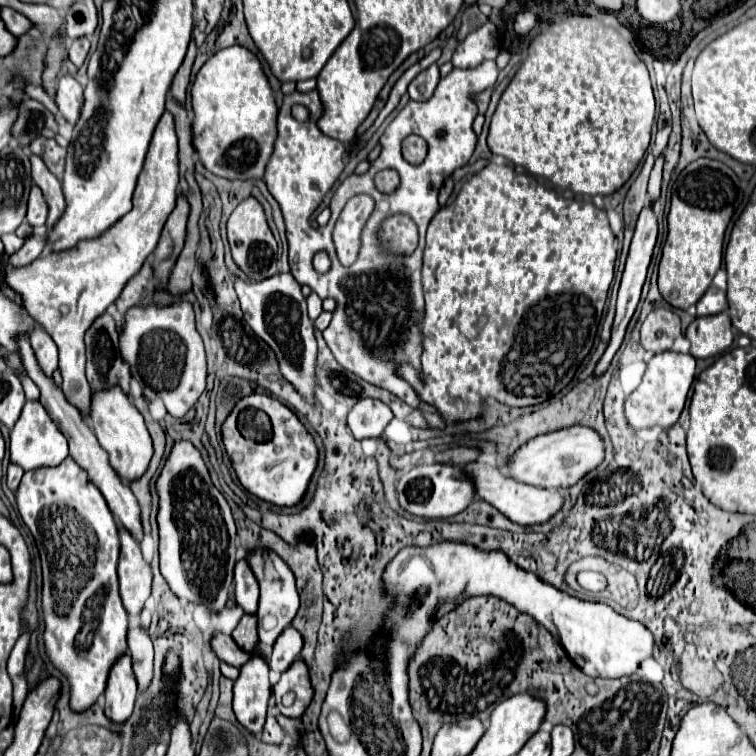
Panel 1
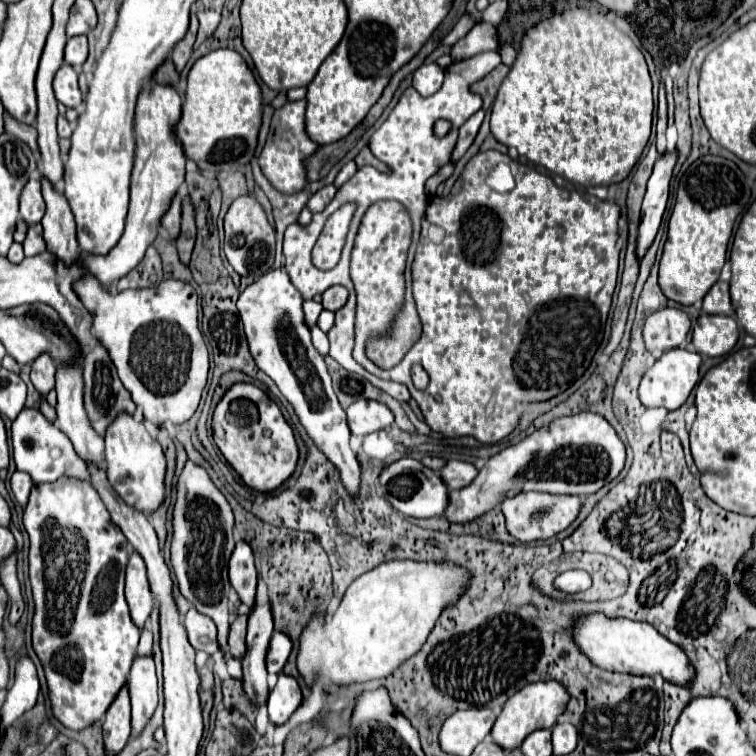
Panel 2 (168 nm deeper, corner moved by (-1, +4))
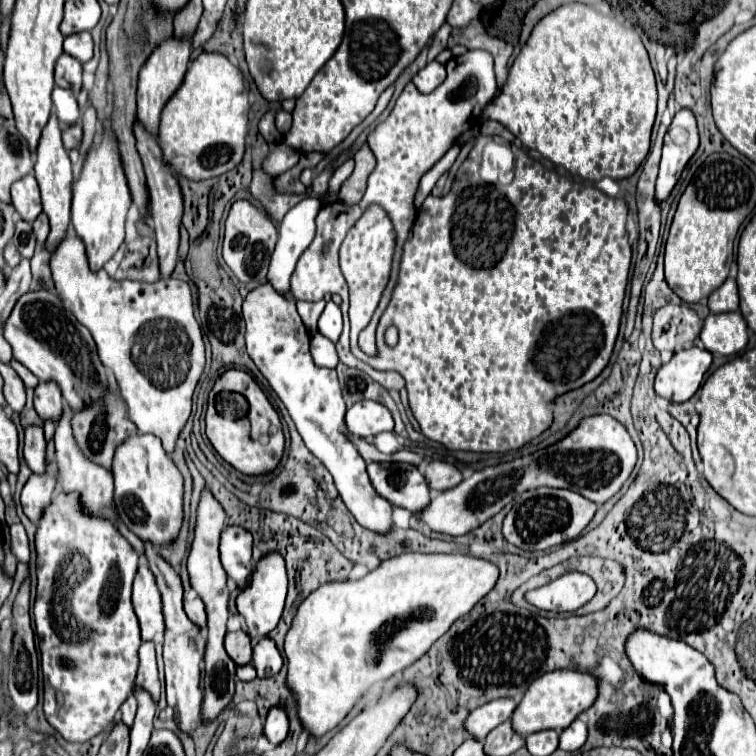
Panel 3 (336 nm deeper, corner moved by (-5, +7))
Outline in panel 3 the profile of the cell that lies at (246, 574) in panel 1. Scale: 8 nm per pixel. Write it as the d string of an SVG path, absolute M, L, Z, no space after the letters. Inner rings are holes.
M228 525L220 537L220 559L228 577L242 589L252 575L252 535L238 525Z

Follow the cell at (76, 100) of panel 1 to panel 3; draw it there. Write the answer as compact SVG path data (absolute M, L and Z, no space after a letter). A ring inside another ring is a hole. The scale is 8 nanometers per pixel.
M62 53L56 61L54 77L58 87L72 89L74 93L78 93L82 89L82 63L68 57L68 53Z

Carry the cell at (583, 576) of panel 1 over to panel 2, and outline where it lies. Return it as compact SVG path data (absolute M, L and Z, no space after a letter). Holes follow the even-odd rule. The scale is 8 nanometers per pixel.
M568 570L568 572L562 572L554 580L554 586L568 592L568 594L576 594L576 592L588 590L592 586L592 578L584 570Z

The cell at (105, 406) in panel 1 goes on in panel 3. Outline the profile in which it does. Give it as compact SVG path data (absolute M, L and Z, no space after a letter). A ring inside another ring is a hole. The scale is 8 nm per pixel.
M154 435L128 437L116 449L114 465L114 503L122 523L142 541L150 541L156 549L172 545L184 521L184 479L172 457L162 449Z

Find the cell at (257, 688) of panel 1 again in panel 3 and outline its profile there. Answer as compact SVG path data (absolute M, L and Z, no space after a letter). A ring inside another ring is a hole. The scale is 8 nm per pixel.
M270 551L268 555L264 555L254 565L254 571L252 571L252 577L250 577L248 585L236 597L236 609L244 617L250 637L254 637L254 639L256 637L266 637L278 625L278 621L282 617L284 601L286 601L286 591L288 591L288 575L286 575L284 557L280 553Z

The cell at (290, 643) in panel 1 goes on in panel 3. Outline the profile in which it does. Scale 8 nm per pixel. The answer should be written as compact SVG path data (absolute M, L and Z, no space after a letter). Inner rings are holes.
M268 637L260 639L252 651L252 665L258 677L274 677L282 669L282 655L276 649L276 643Z

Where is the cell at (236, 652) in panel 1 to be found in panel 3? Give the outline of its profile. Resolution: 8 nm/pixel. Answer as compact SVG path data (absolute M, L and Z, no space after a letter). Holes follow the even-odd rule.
M196 597L194 601L186 601L184 603L184 611L190 617L190 621L194 621L196 625L204 627L206 625L206 611L204 611L204 603Z

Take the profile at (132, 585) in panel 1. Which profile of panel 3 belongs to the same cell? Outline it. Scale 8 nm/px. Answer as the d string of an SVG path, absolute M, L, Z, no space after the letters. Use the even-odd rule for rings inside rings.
M140 567L136 573L132 605L134 605L134 613L140 621L142 641L152 641L156 633L164 633L162 599L160 599L160 591L156 587L154 575L148 567Z

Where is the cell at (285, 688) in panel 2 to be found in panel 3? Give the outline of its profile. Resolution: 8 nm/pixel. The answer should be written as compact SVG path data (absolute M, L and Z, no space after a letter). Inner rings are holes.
M282 707L270 709L270 713L266 717L266 725L264 725L264 735L272 745L278 745L286 739L286 735L288 735L288 717L286 717Z

